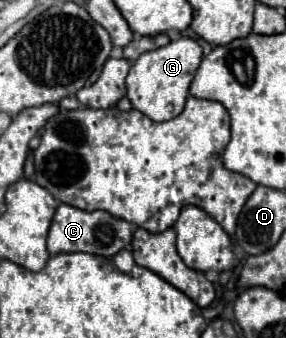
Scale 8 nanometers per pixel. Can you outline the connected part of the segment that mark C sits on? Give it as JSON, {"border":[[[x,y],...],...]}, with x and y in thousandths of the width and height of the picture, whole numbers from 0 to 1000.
{"border":[[[210,604],[182,645],[182,669],[168,686],[168,746],[182,757],[196,757],[210,746],[315,746],[315,751],[343,751],[343,757],[399,757],[406,746],[455,728],[462,692],[469,692],[469,680],[441,651],[399,645],[392,633],[378,633],[364,621],[301,627],[301,621],[259,615],[245,604]]]}

